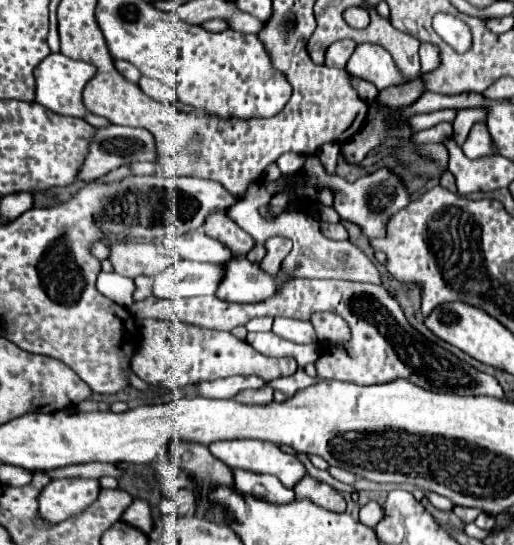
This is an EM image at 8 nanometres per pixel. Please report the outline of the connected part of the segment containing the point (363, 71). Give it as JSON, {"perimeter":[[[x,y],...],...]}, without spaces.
{"perimeter":[[[357,46],[347,62],[347,70],[357,78],[373,82],[377,90],[403,84],[399,70],[383,46]]]}

